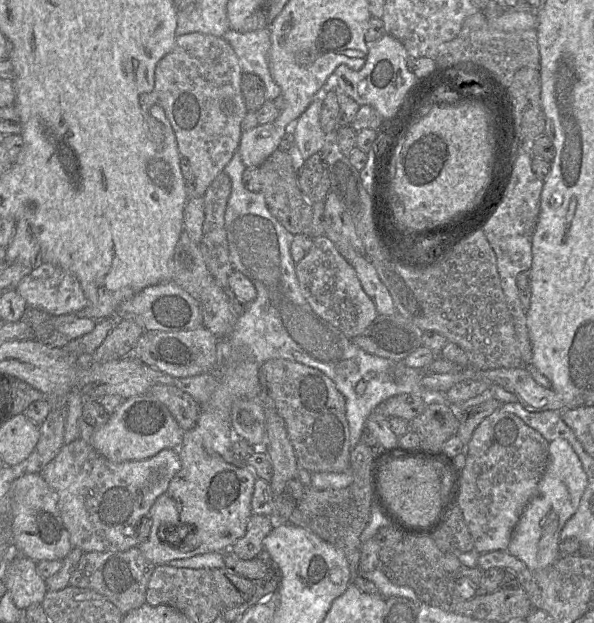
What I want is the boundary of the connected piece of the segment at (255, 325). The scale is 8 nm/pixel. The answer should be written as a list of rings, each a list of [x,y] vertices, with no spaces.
[[[236,153],[231,158],[230,162],[225,166],[224,173],[226,173],[229,178],[231,179],[231,193],[227,202],[226,210],[225,210],[225,230],[227,233],[227,242],[228,242],[228,249],[229,249],[229,258],[231,261],[231,264],[235,271],[239,271],[242,274],[244,274],[247,278],[251,280],[253,285],[256,288],[257,295],[256,298],[249,303],[249,307],[246,310],[245,313],[238,316],[235,327],[233,332],[226,338],[218,339],[217,344],[219,341],[226,340],[231,345],[231,356],[233,357],[233,361],[239,359],[243,354],[250,357],[254,362],[258,364],[262,364],[267,360],[270,359],[287,359],[290,361],[295,361],[298,363],[302,363],[304,365],[316,368],[320,370],[322,373],[327,375],[336,385],[336,388],[339,390],[339,392],[345,397],[346,400],[346,417],[348,421],[349,426],[349,433],[350,433],[350,445],[351,449],[354,448],[358,442],[360,441],[360,438],[363,434],[366,421],[370,414],[374,411],[374,409],[383,401],[386,399],[399,395],[399,394],[414,394],[419,397],[421,397],[426,404],[431,403],[439,403],[439,404],[448,404],[446,393],[444,392],[437,392],[437,391],[431,391],[427,388],[425,388],[421,384],[421,379],[423,378],[425,369],[415,369],[409,366],[406,366],[403,362],[394,362],[392,360],[378,357],[373,354],[369,354],[363,349],[359,348],[357,345],[355,345],[350,339],[348,339],[339,329],[335,328],[333,325],[331,325],[329,322],[321,318],[319,315],[317,315],[308,301],[305,299],[301,292],[300,284],[298,282],[298,278],[296,275],[296,264],[291,256],[290,253],[290,246],[292,243],[292,240],[294,238],[294,235],[289,233],[282,225],[281,223],[271,214],[269,211],[264,195],[261,192],[251,192],[245,188],[242,182],[242,175],[244,171],[246,170],[245,165],[243,164],[240,155]]]

